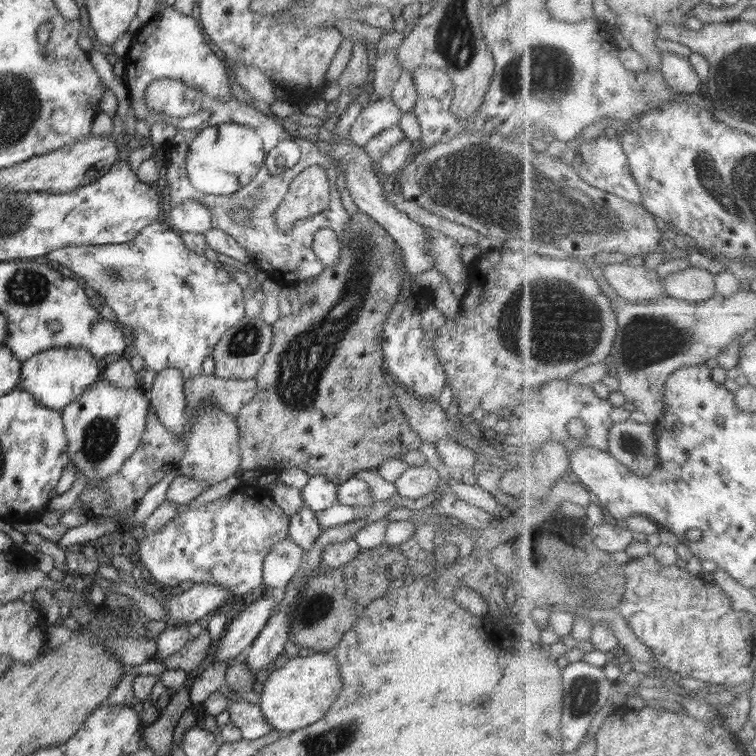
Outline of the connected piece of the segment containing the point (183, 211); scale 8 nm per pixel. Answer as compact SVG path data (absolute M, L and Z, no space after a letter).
M194 200L172 207L169 217L173 228L182 232L204 234L212 228L210 209Z

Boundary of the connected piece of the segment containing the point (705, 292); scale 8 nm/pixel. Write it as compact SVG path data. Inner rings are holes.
M690 267L667 276L663 280L666 282L668 295L682 300L700 302L718 293L716 278L717 276L708 270Z

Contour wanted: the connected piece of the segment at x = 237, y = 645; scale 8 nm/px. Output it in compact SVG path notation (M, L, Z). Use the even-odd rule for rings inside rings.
M268 596L256 601L247 601L244 610L227 626L226 634L220 639L220 645L217 647L216 656L210 662L233 661L240 653L249 649L261 634L274 609L274 600Z

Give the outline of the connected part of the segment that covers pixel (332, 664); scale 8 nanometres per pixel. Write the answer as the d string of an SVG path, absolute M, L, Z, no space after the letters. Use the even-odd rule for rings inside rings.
M303 652L272 672L268 681L259 685L260 709L266 721L283 734L302 730L318 722L342 692L342 676L339 663L329 652Z

